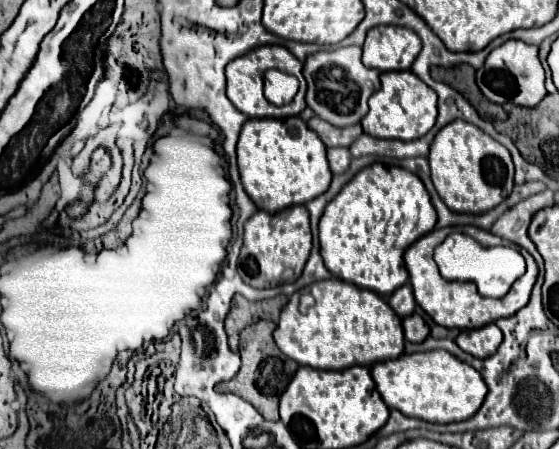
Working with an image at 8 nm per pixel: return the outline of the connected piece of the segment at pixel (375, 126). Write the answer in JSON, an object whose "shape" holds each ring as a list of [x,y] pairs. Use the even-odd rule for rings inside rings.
{"shape":[[[392,70],[380,74],[380,90],[370,98],[370,112],[362,118],[362,128],[374,138],[416,140],[436,122],[436,92],[410,70]]]}

